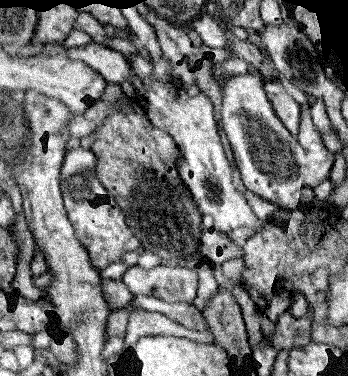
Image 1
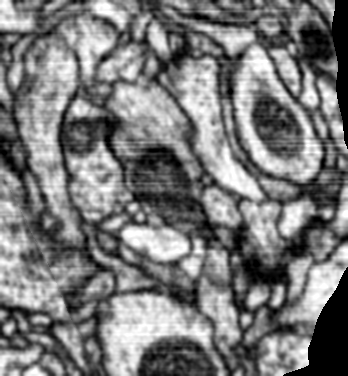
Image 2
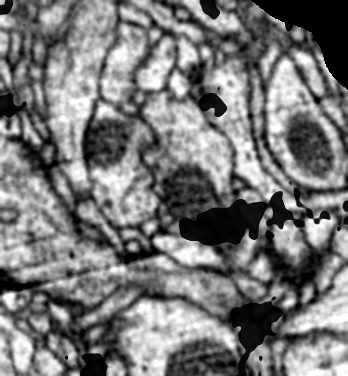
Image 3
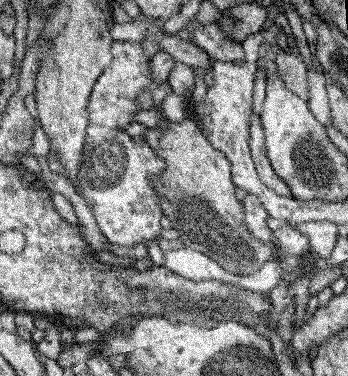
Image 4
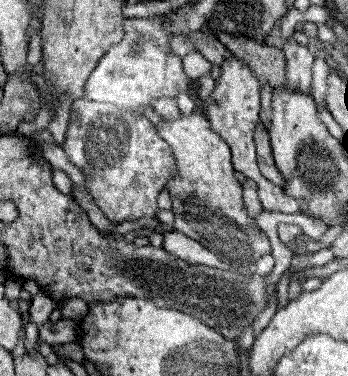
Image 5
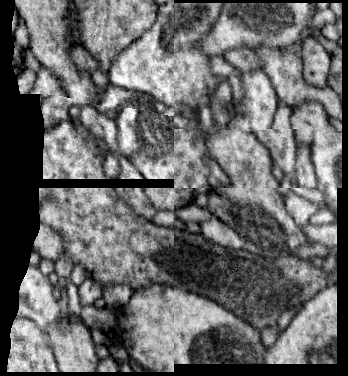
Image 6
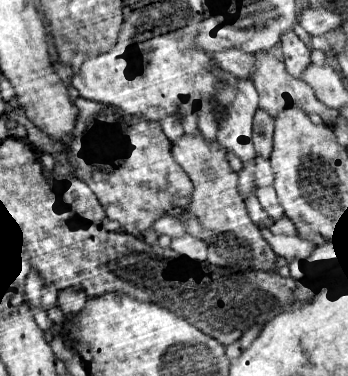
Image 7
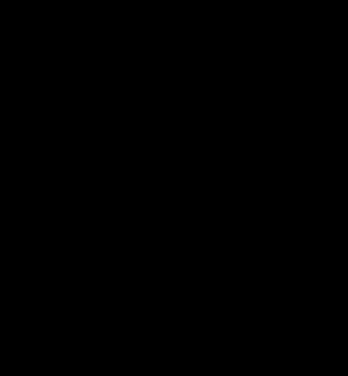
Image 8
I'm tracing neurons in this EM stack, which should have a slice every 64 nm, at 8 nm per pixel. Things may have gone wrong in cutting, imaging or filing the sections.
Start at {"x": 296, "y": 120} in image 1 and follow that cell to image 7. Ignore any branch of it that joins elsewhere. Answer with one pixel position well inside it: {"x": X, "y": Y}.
{"x": 297, "y": 55}

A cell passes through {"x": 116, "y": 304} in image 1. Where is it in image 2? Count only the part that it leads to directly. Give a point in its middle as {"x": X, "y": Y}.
{"x": 110, "y": 245}

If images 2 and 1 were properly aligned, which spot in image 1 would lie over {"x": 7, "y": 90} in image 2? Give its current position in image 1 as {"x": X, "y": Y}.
{"x": 3, "y": 144}

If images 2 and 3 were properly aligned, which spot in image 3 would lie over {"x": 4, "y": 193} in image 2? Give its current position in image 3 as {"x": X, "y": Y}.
{"x": 12, "y": 171}

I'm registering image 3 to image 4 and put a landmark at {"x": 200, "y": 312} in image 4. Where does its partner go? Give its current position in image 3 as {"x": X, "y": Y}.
{"x": 191, "y": 297}

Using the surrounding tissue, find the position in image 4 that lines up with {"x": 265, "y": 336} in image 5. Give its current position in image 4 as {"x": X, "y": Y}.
{"x": 299, "y": 336}

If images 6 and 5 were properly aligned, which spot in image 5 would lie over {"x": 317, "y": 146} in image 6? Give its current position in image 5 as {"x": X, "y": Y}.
{"x": 277, "y": 143}

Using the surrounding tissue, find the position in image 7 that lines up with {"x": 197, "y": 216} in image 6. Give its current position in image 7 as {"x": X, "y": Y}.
{"x": 164, "y": 231}

